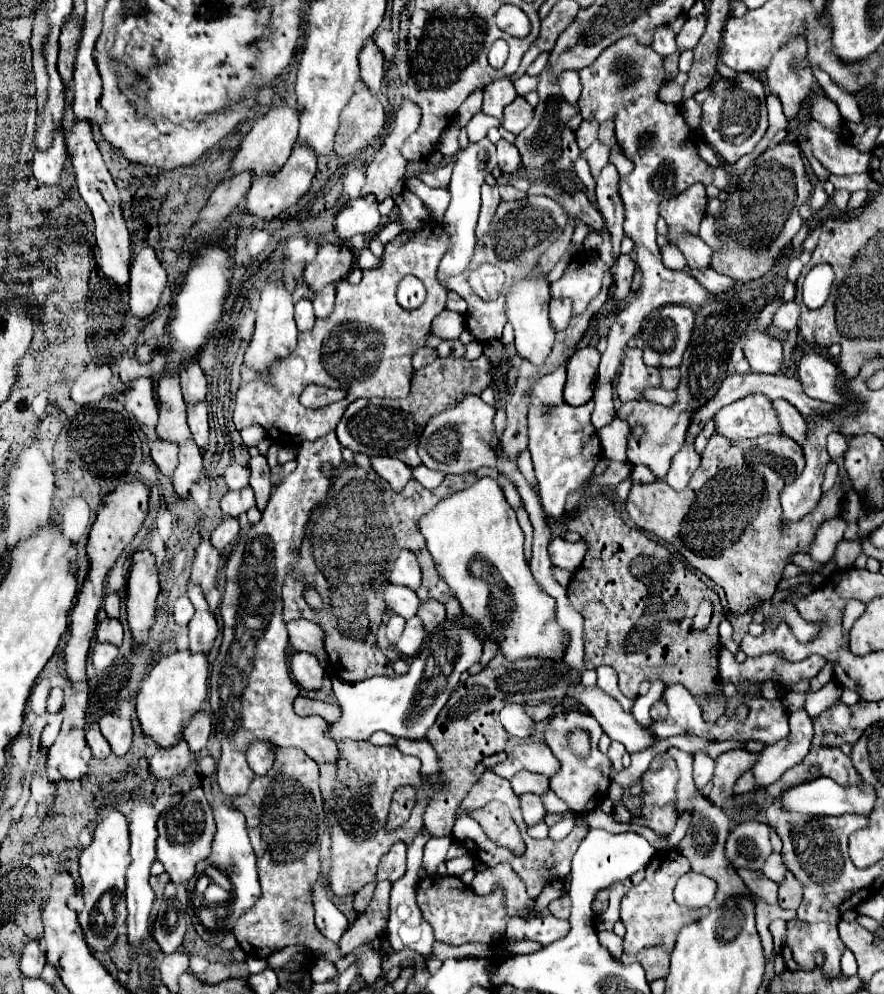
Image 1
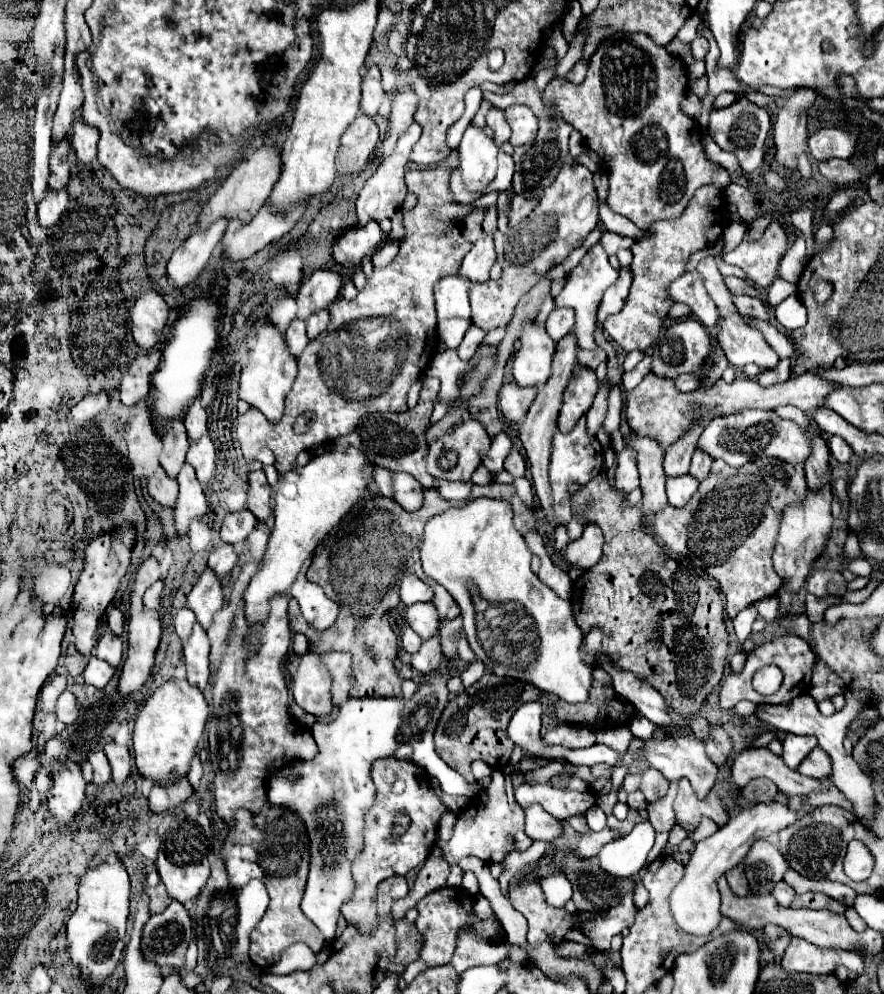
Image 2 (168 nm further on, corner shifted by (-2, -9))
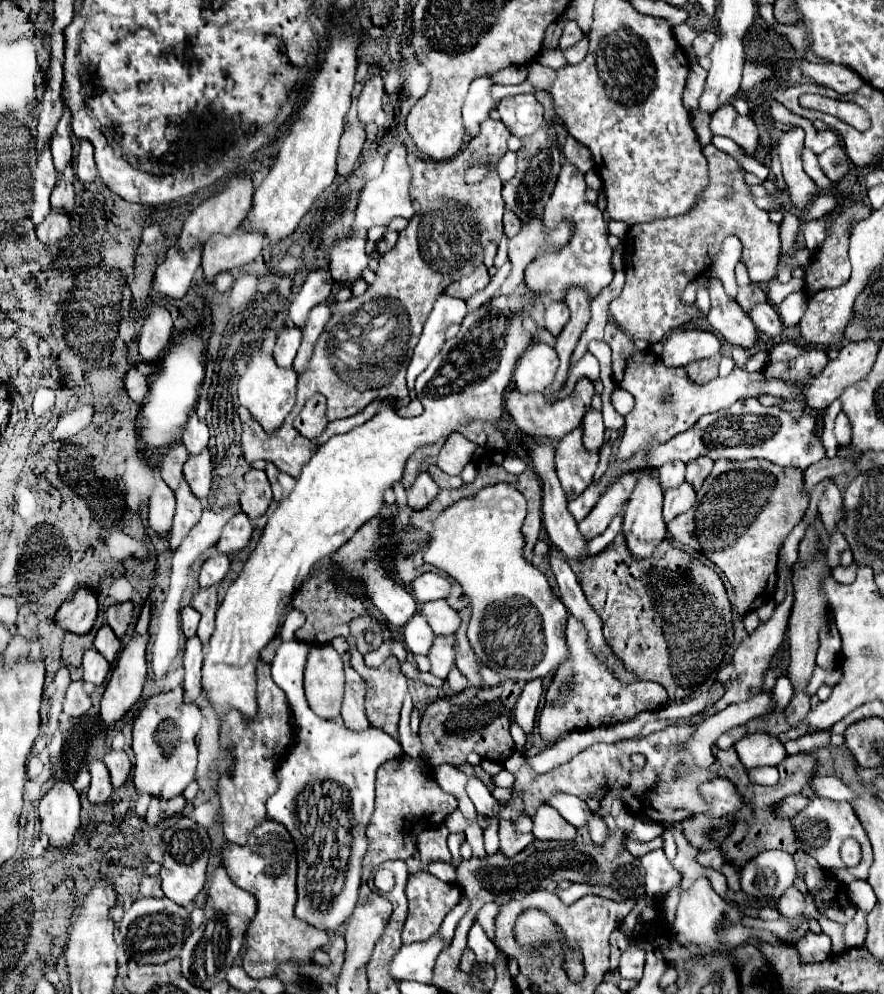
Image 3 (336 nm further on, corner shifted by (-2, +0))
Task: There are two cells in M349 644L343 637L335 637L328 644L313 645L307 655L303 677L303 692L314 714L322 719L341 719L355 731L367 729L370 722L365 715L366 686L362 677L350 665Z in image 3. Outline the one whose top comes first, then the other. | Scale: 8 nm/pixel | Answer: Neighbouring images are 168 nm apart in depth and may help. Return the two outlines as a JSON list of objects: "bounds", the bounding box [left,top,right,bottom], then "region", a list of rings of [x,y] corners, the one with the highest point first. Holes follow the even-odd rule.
[{"bounds":[330,637,370,731],"region":[[[335,637],[330,644],[341,655],[345,673],[345,688],[340,719],[349,729],[355,731],[367,729],[370,722],[366,718],[364,708],[366,686],[362,677],[350,665],[349,644],[343,637]]]},{"bounds":[303,643,344,719],"region":[[[330,643],[311,646],[304,668],[303,692],[312,712],[322,719],[340,719],[344,688],[341,655]]]}]

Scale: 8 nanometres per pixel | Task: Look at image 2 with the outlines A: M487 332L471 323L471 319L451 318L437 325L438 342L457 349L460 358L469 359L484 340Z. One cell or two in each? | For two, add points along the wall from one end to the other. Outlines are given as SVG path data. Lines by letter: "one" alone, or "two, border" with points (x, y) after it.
A: two, border (471, 323), (465, 330), (466, 332), (457, 349)

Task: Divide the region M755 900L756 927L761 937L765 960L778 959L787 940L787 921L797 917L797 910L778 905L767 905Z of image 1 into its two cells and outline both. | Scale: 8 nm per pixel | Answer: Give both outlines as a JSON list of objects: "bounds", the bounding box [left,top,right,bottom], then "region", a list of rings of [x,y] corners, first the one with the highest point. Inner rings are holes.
[{"bounds":[754,898,797,960],"region":[[[754,898],[754,900],[756,927],[761,937],[761,945],[765,955],[765,960],[776,960],[780,957],[780,952],[774,949],[774,942],[769,928],[770,923],[776,919],[781,919],[786,922],[790,921],[791,919],[797,917],[797,910],[783,908],[779,904],[767,905],[767,903],[764,903],[764,901],[761,901],[758,898]]]},{"bounds":[769,919,787,952],"region":[[[776,919],[770,923],[769,928],[774,942],[774,949],[781,952],[787,940],[787,922]]]}]

